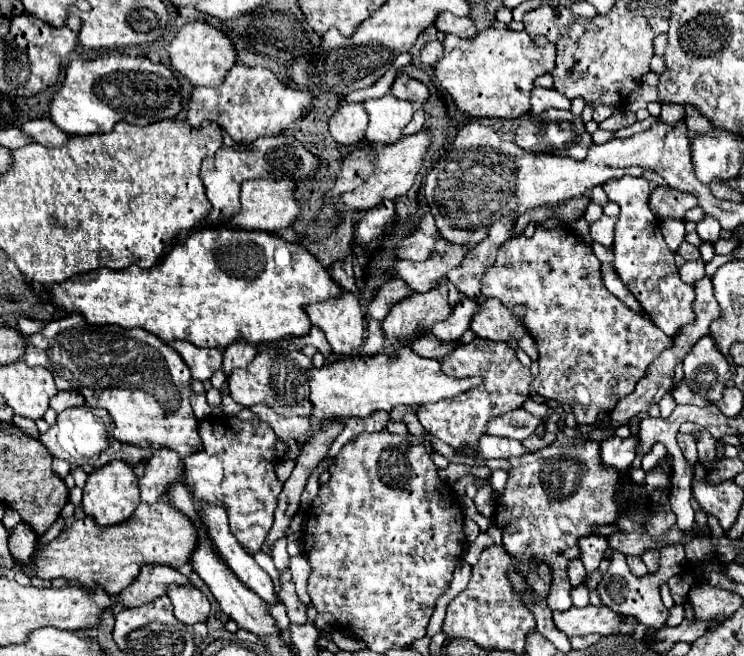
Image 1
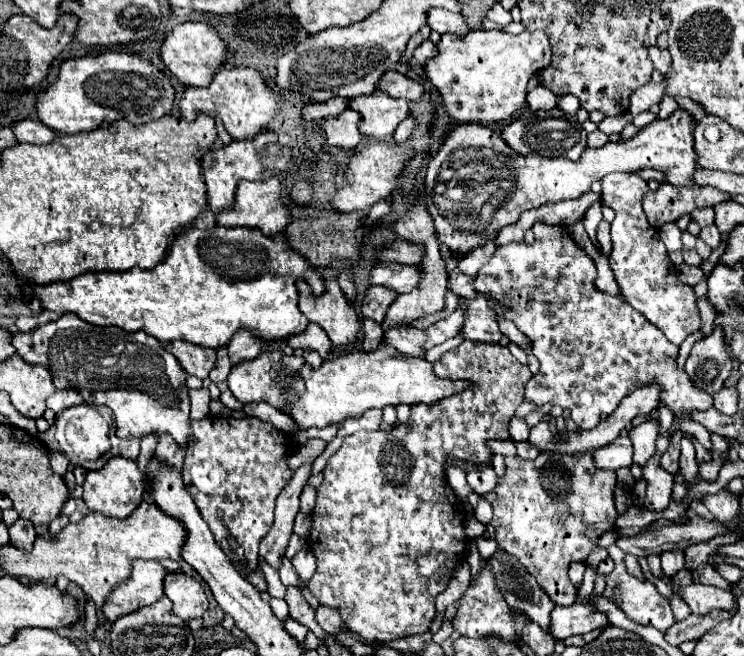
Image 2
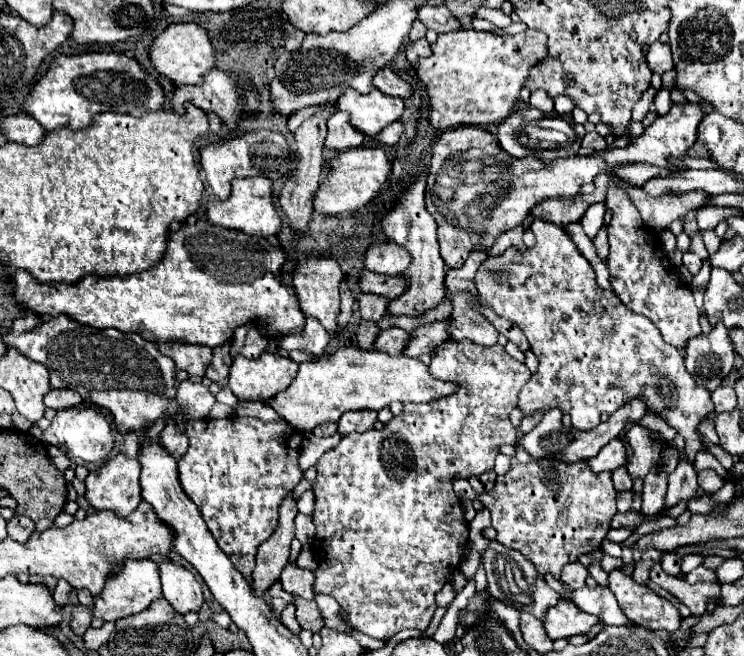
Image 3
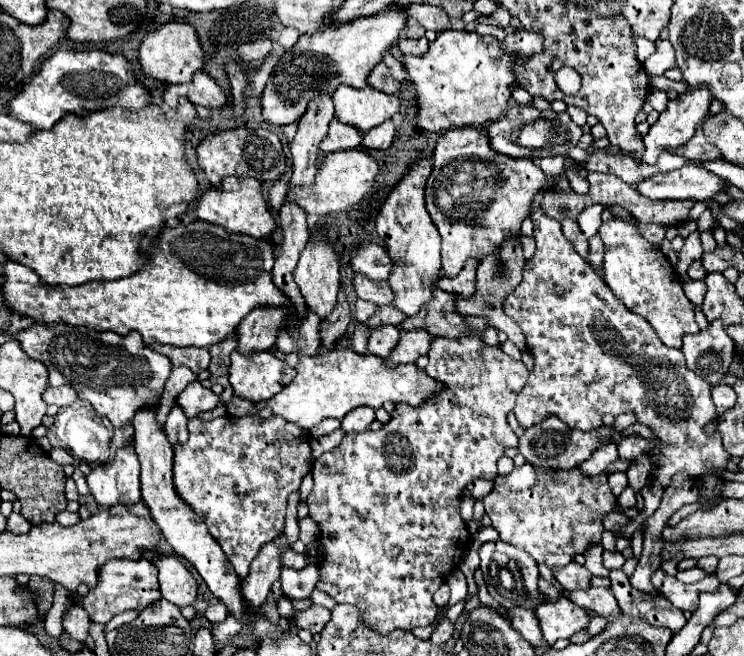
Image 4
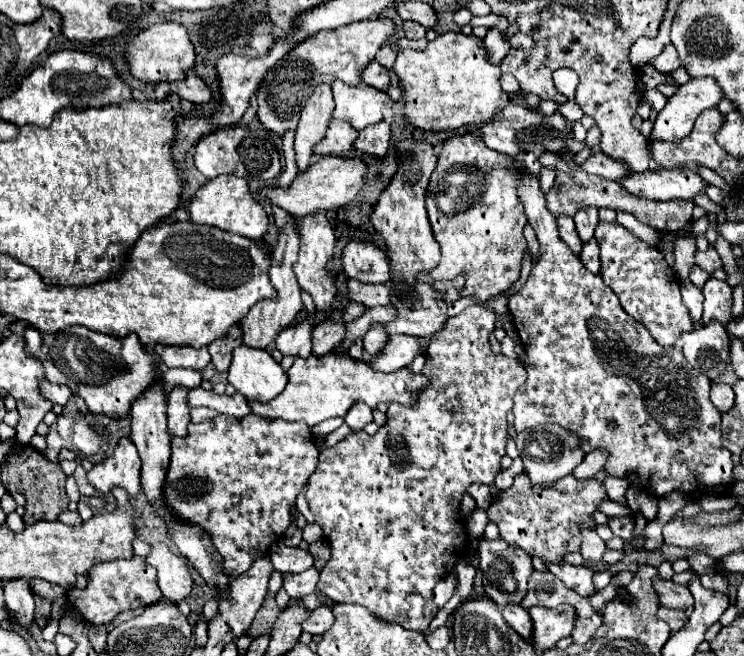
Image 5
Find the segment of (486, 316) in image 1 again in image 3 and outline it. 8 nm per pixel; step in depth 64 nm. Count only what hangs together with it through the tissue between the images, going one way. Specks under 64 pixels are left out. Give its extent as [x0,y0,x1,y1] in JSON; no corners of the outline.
[450,292,498,346]

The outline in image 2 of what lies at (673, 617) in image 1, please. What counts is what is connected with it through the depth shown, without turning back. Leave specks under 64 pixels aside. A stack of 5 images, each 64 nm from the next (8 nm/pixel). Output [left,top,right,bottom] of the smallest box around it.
[669,594,691,622]

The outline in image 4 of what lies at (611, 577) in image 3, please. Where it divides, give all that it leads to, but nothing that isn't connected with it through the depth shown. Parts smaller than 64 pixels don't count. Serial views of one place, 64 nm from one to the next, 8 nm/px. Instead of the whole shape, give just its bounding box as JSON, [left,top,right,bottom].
[610,570,686,632]

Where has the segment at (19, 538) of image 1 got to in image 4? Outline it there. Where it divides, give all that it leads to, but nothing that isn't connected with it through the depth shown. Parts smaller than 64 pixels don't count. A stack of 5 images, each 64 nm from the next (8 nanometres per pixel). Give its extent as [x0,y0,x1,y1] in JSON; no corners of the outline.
[8,512,32,534]

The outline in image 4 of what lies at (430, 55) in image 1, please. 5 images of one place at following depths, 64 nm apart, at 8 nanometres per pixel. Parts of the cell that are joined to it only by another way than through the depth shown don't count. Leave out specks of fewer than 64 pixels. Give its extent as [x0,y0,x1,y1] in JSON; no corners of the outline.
[398,38,428,56]

